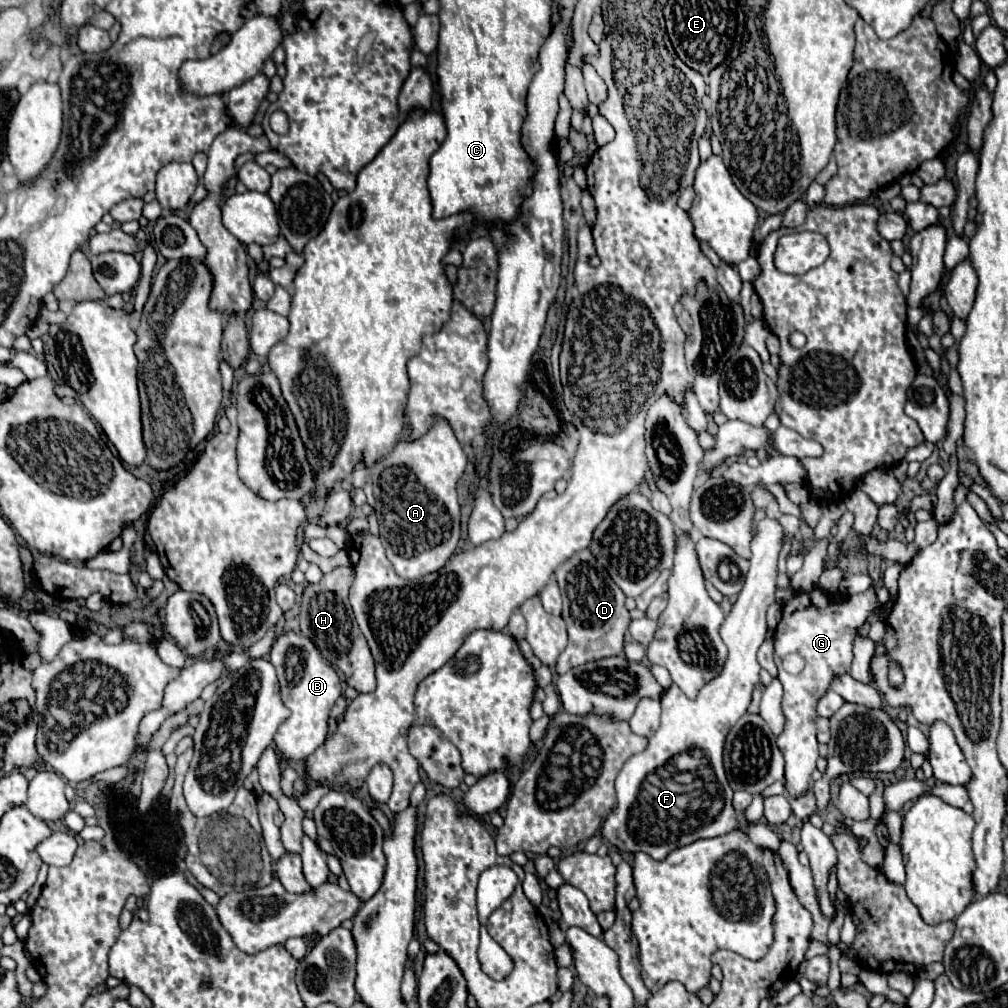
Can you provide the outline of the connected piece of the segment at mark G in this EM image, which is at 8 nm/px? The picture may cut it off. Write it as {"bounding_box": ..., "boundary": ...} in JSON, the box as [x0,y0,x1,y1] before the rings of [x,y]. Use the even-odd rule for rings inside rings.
{"bounding_box":[775,586,887,796],"boundary":[[[871,586],[867,592],[853,594],[847,598],[835,598],[821,588],[811,592],[795,592],[793,598],[783,604],[783,618],[775,630],[775,664],[779,668],[777,678],[783,684],[783,714],[785,730],[777,738],[777,746],[785,758],[785,786],[791,796],[799,796],[811,788],[811,774],[819,758],[819,744],[815,738],[815,706],[829,690],[831,680],[837,674],[847,674],[853,662],[853,640],[859,636],[859,628],[867,622],[871,614],[887,612],[877,600],[877,590]],[[787,654],[799,654],[805,660],[805,668],[799,674],[789,674],[783,670],[781,662]]]}

